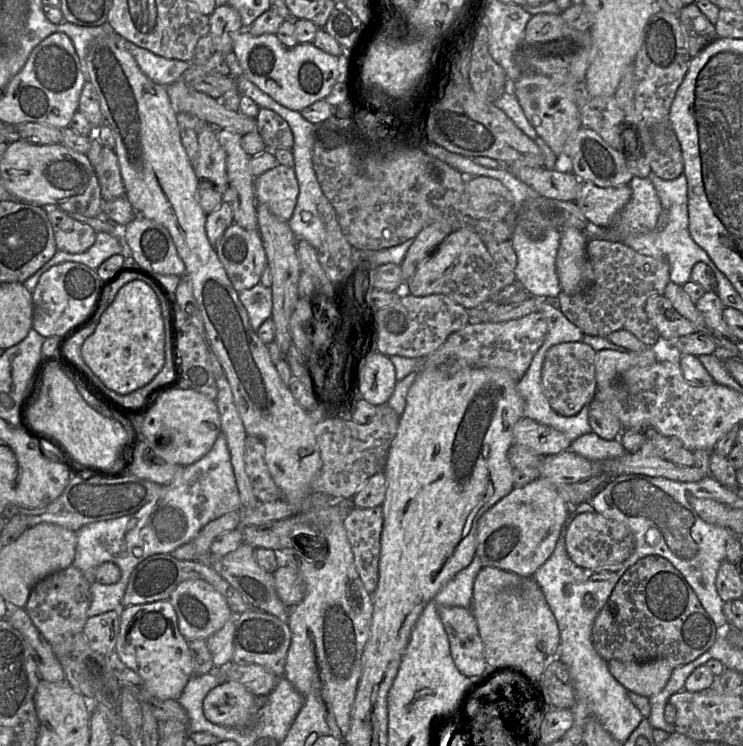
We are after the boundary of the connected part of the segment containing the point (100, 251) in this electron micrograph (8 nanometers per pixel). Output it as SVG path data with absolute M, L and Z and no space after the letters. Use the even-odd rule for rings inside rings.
M96 232L96 241L87 251L80 254L70 254L57 250L46 264L22 284L30 293L33 293L41 275L55 265L64 262L76 262L97 270L105 260L115 254L124 255L125 258L131 256L127 255L126 247L117 236L106 232Z

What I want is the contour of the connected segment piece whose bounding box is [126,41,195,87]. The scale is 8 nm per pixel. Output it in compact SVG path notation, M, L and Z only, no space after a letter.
M126 41L126 48L147 77L154 83L165 87L179 80L181 74L195 64L192 60L164 58L129 41Z

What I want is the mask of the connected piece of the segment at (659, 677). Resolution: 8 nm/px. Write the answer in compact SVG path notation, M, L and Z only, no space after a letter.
M614 659L608 661L608 668L627 691L647 698L659 693L665 687L674 669L661 660L634 663Z

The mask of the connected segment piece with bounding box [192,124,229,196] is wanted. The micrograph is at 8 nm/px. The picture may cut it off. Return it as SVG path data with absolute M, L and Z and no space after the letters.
M207 124L198 134L198 157L192 163L199 181L212 184L224 196L229 188L226 171L226 152L216 137L216 128Z

